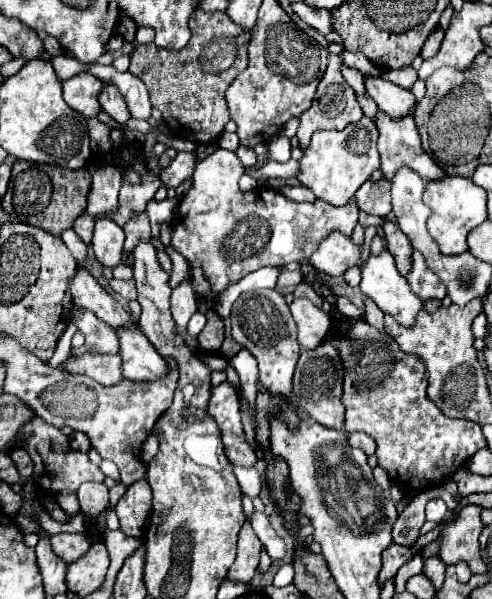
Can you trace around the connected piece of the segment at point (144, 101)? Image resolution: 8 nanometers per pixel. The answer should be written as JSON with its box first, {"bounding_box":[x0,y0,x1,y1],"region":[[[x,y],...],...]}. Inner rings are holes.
{"bounding_box":[88,64,152,120],"region":[[[92,64],[88,68],[88,72],[100,80],[112,82],[120,90],[120,94],[124,96],[128,110],[134,118],[150,120],[152,104],[148,98],[148,90],[140,78],[132,76],[130,72],[118,72],[114,66],[102,66],[102,64]]]}

